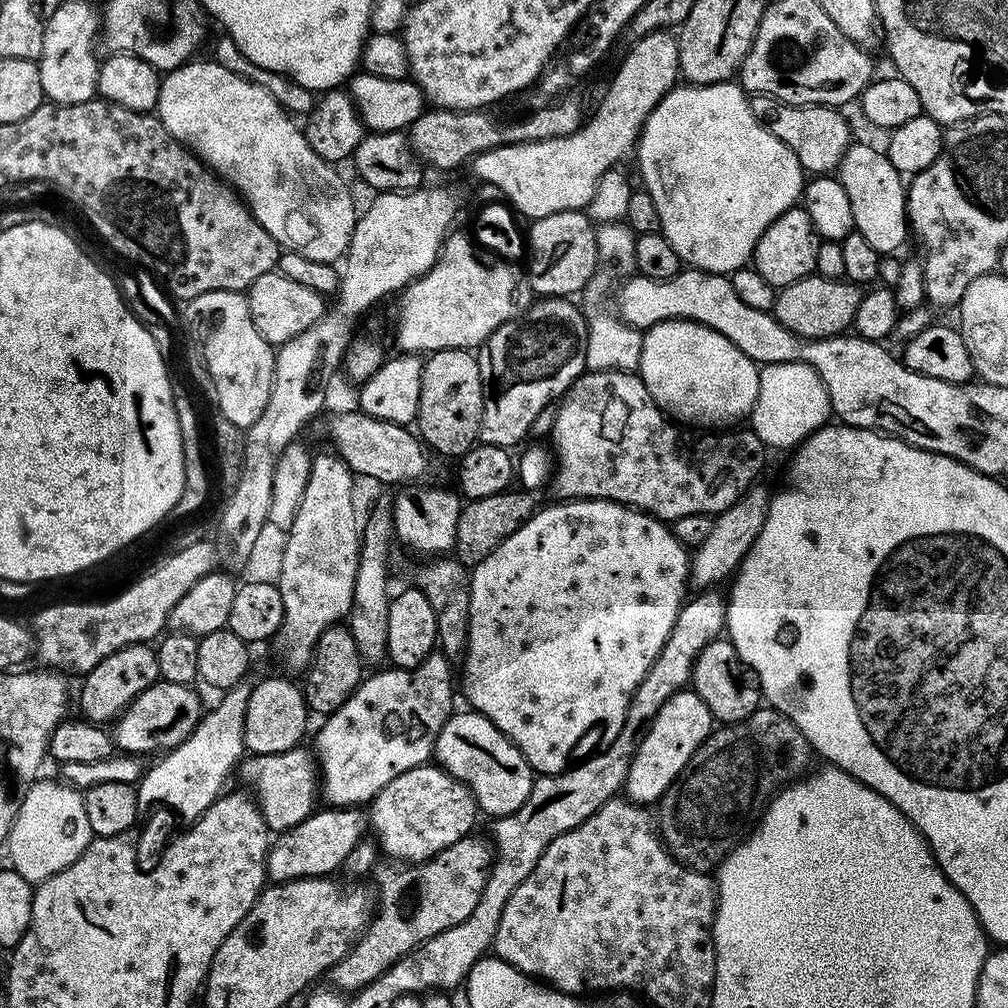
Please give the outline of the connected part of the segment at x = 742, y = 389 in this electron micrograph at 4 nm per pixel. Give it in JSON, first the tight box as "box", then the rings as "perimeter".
{"box":[638,320,760,430],"perimeter":[[[663,320],[660,324],[655,324],[652,328],[647,329],[643,333],[641,344],[641,358],[638,369],[638,375],[642,383],[646,386],[646,390],[652,396],[652,401],[659,406],[661,412],[667,414],[673,421],[679,422],[681,425],[693,424],[696,430],[728,430],[739,420],[747,421],[752,415],[752,407],[758,398],[758,382],[760,381],[760,368],[752,356],[742,354],[742,350],[738,350],[738,346],[734,346],[731,335],[723,336],[718,334],[715,328],[708,328],[704,324],[699,324],[693,320]]]}

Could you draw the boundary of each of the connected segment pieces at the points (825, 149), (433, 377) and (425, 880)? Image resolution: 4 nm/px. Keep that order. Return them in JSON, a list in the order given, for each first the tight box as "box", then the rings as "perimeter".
[{"box":[751,94,850,174],"perimeter":[[[759,94],[751,97],[752,113],[754,113],[764,127],[770,129],[782,142],[794,150],[800,160],[805,173],[832,174],[839,169],[840,159],[844,157],[850,137],[848,124],[839,107],[827,104],[784,104],[773,96]]]},{"box":[415,348,484,457],"perimeter":[[[447,348],[431,353],[424,360],[422,394],[418,398],[415,422],[421,441],[433,453],[436,451],[444,456],[462,457],[480,439],[483,413],[484,395],[479,359],[467,348]]]},{"box":[330,834,494,994],"perimeter":[[[469,834],[463,836],[458,842],[454,842],[450,846],[446,846],[446,850],[442,850],[437,856],[432,857],[430,860],[425,860],[423,864],[418,864],[415,866],[404,866],[401,867],[401,872],[399,872],[399,867],[388,866],[392,868],[380,868],[376,872],[376,884],[380,887],[380,896],[378,892],[378,899],[374,904],[374,915],[368,922],[368,927],[360,933],[360,939],[353,944],[350,951],[346,953],[345,956],[341,958],[336,965],[333,966],[330,973],[330,979],[333,980],[331,983],[335,985],[341,993],[344,994],[355,994],[360,991],[361,988],[366,987],[368,984],[372,984],[378,979],[382,974],[386,974],[394,967],[395,964],[401,960],[404,956],[411,956],[413,952],[416,951],[420,945],[424,944],[430,938],[434,938],[438,934],[442,934],[446,930],[450,930],[450,926],[458,926],[458,922],[466,922],[466,918],[470,918],[470,914],[474,914],[474,906],[478,906],[478,898],[482,898],[482,890],[486,886],[488,881],[488,874],[492,870],[492,861],[494,859],[493,849],[490,847],[489,841],[487,839],[479,840],[476,834]]]}]

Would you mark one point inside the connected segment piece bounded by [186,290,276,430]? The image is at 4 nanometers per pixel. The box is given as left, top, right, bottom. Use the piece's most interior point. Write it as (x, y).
(243, 362)

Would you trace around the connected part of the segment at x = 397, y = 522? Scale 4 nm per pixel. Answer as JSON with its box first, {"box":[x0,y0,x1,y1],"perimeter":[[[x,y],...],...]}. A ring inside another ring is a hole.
{"box":[391,482,462,558],"perimeter":[[[412,482],[401,487],[396,497],[391,497],[392,527],[397,541],[401,540],[408,548],[416,552],[425,552],[425,557],[436,558],[441,554],[448,554],[456,547],[456,531],[458,530],[458,514],[462,507],[462,500],[455,491],[447,492],[444,488],[423,488],[423,483]]]}

